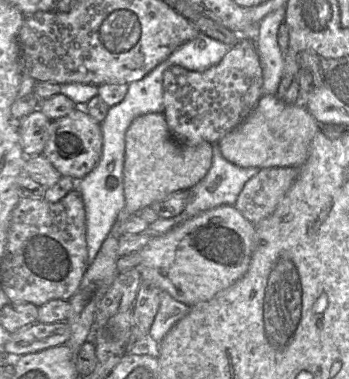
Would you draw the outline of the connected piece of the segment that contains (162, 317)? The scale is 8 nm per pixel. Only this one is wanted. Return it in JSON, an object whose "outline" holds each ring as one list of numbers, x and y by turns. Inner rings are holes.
{"outline":[[161,290,160,303,154,321,150,327,149,337,160,343,169,330,184,316,191,307,177,301,168,292]]}

